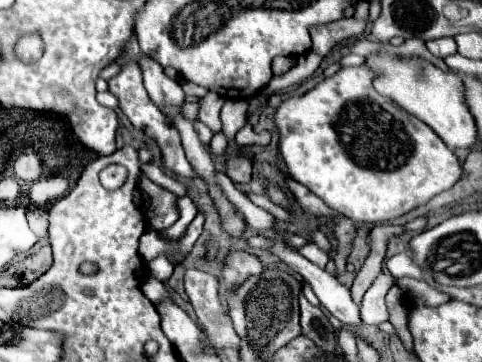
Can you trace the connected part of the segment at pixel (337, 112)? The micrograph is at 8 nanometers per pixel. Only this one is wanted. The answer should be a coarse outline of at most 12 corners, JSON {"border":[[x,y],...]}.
{"border":[[340,68],[272,122],[288,176],[354,222],[464,176],[424,122]]}

